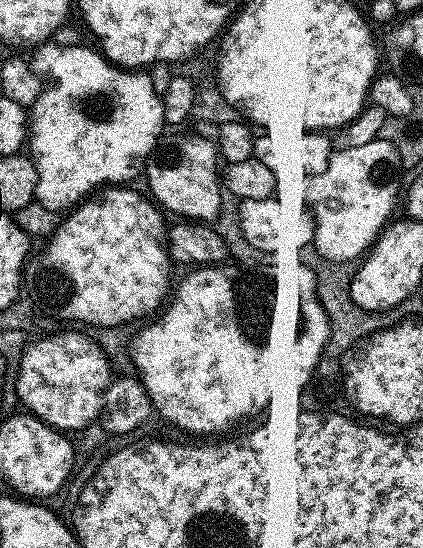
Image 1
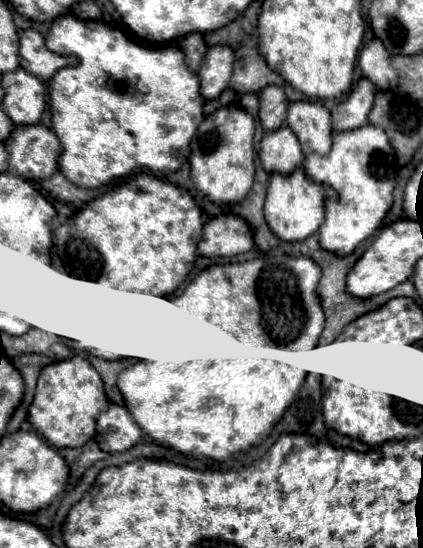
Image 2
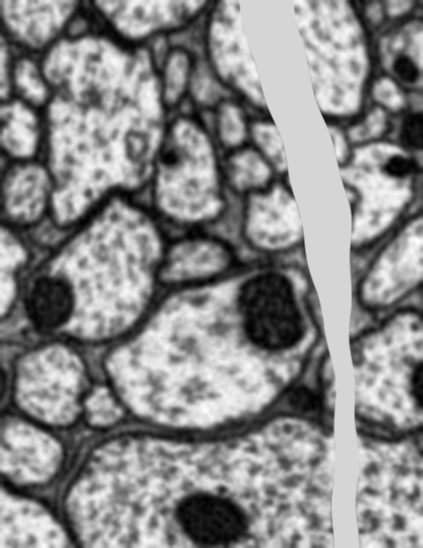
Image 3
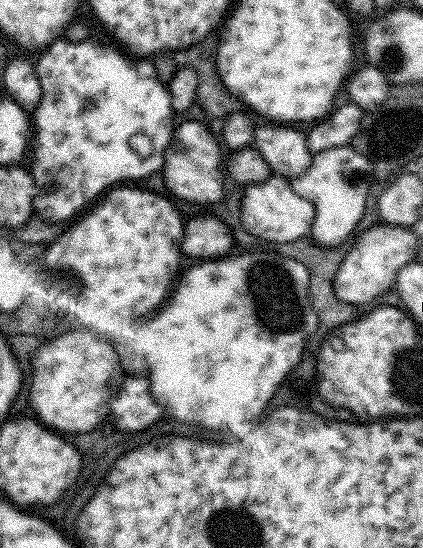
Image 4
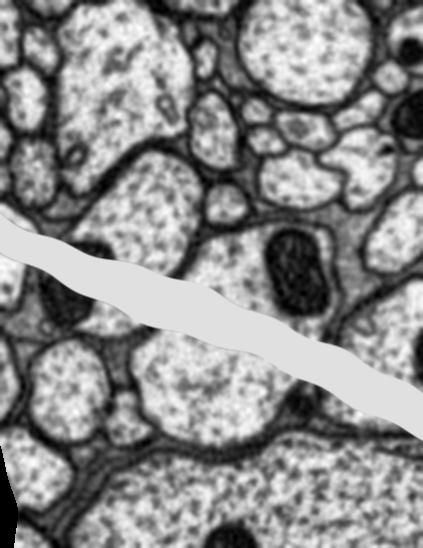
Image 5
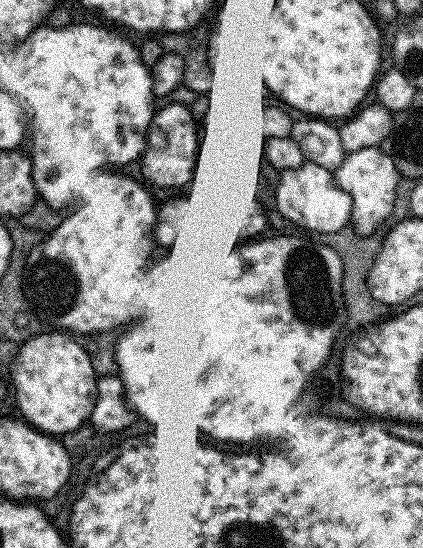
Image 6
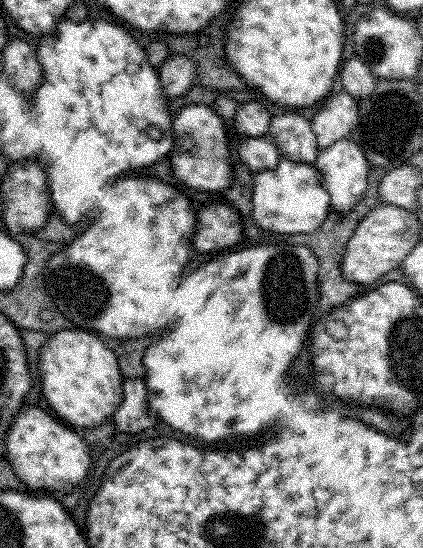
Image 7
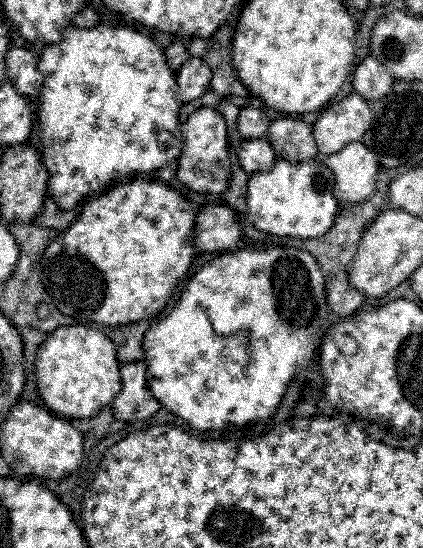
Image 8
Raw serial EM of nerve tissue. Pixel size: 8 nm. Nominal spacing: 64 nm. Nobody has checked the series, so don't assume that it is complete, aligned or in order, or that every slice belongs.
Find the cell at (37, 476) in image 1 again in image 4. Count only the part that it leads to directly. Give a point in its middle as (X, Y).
(35, 468)

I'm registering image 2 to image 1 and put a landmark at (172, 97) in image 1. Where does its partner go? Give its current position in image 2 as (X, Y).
(209, 72)

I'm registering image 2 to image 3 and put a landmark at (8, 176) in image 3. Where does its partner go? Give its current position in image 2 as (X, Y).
(12, 135)

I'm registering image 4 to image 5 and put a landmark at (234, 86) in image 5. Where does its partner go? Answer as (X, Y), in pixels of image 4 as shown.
(214, 105)

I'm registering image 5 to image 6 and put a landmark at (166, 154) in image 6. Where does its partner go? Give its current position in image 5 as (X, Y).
(211, 135)

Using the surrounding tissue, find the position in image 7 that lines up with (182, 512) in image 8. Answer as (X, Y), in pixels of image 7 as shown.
(180, 519)

